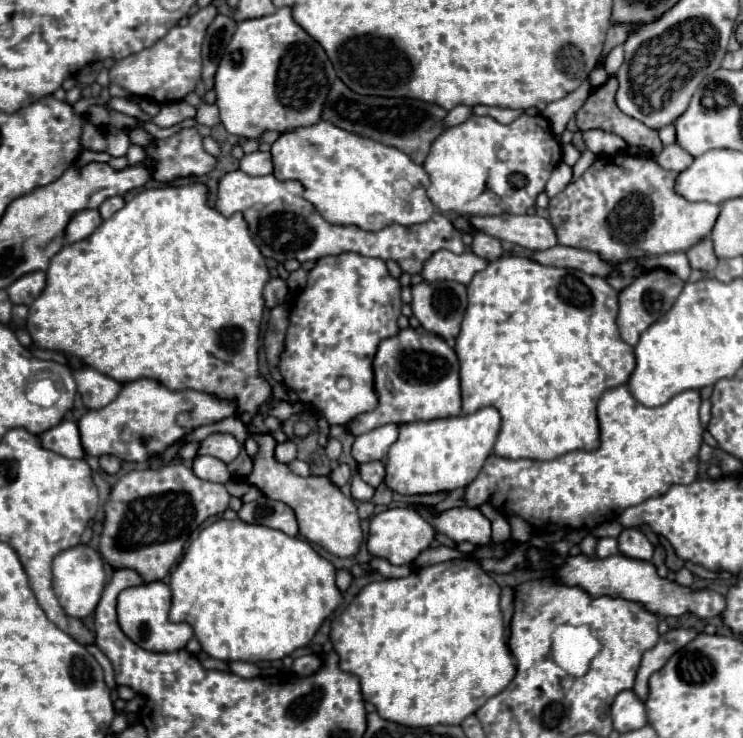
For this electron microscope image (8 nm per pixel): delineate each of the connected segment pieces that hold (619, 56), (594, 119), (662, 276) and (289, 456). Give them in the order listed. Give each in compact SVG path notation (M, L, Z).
M617 45L617 47L611 49L611 53L609 53L607 59L605 59L605 69L607 69L607 73L609 73L609 75L615 75L617 69L621 67L621 63L623 63L623 45Z
M609 77L601 87L597 87L587 97L583 107L577 111L579 131L587 131L587 129L609 131L625 139L627 145L645 145L651 149L653 155L659 153L661 141L657 131L621 113L619 107L615 105L615 91L617 91L617 79Z
M651 269L649 273L643 273L631 285L627 285L619 293L619 315L617 315L617 327L619 327L623 341L629 345L637 345L639 335L673 307L675 299L683 291L683 285L685 281L681 281L677 275L665 269Z
M287 441L287 443L277 443L277 449L275 449L275 458L283 463L291 463L293 459L297 459L297 447L293 441Z

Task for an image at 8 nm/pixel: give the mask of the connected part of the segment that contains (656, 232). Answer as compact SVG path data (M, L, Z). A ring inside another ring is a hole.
M617 153L613 157L599 157L575 183L567 185L565 191L551 199L549 221L559 237L559 245L595 251L609 261L625 261L631 257L643 259L653 255L687 251L691 245L711 233L721 207L713 203L685 201L673 191L675 177L677 171L665 171L651 157L645 155Z

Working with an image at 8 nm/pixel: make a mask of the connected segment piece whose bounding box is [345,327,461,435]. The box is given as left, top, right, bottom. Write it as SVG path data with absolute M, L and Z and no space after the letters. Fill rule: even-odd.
M401 329L397 335L387 337L379 343L377 355L373 359L375 393L381 403L393 403L395 413L385 413L387 409L375 413L361 413L351 419L345 429L353 435L361 435L381 425L401 425L411 421L433 421L439 417L461 415L461 389L459 389L459 361L455 351L445 343L443 337L435 333L421 333L417 329ZM399 399L405 401L399 413Z

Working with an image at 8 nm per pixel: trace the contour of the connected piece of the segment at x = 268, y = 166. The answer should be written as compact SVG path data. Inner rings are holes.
M255 151L251 155L245 155L239 163L239 169L245 171L247 175L269 175L269 173L273 173L271 153Z

